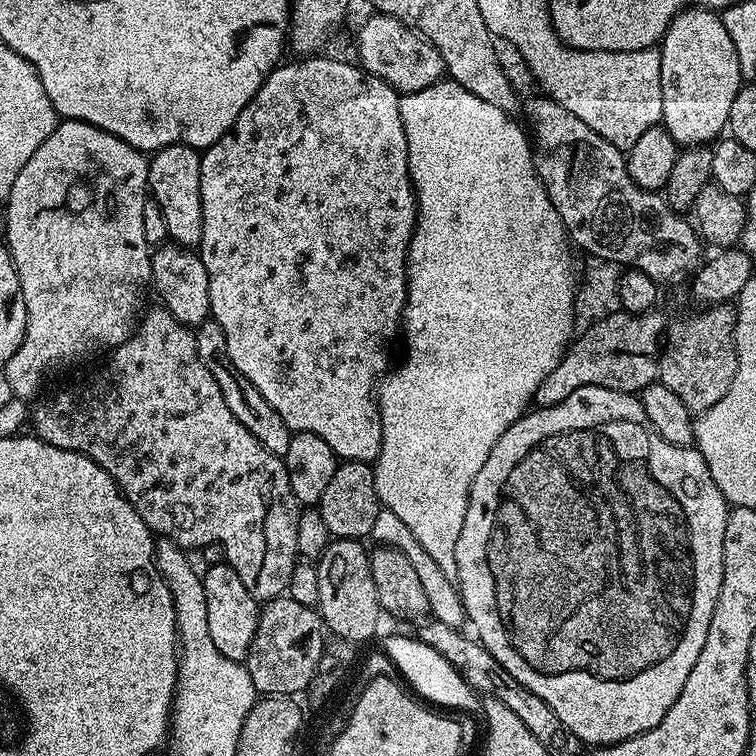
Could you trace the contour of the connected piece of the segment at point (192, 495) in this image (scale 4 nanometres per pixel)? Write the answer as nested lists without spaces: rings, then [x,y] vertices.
[[[163,306],[149,307],[143,313],[138,327],[132,337],[120,344],[111,353],[112,361],[108,364],[108,376],[96,376],[81,392],[60,392],[49,400],[44,400],[36,409],[30,412],[31,431],[40,440],[45,440],[50,446],[58,446],[62,450],[70,450],[98,462],[110,478],[118,485],[124,497],[138,510],[138,514],[150,531],[157,537],[165,540],[173,540],[178,547],[185,550],[199,550],[210,542],[222,542],[226,549],[225,561],[231,568],[238,570],[238,578],[246,585],[246,590],[257,602],[267,602],[283,596],[288,591],[290,574],[298,563],[298,518],[301,509],[290,490],[290,478],[286,474],[286,466],[281,457],[275,456],[234,414],[230,414],[230,406],[226,406],[226,398],[222,398],[222,390],[218,390],[218,382],[214,382],[214,374],[206,370],[202,358],[198,358],[198,346],[196,345],[195,331],[189,325],[178,322],[174,314]]]

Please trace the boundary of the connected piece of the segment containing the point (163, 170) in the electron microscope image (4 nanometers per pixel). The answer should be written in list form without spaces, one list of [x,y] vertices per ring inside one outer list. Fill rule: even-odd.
[[[171,144],[151,153],[148,161],[148,191],[166,220],[168,235],[183,248],[195,249],[202,238],[201,153],[189,144]]]

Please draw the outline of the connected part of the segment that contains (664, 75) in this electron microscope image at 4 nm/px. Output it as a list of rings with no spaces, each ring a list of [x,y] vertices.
[[[685,8],[670,22],[658,51],[663,128],[680,146],[704,146],[715,141],[728,127],[734,94],[742,86],[738,54],[723,19],[710,8]]]

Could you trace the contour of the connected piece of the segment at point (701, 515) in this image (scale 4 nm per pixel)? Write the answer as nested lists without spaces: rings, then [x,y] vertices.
[[[598,386],[574,390],[570,398],[549,408],[537,407],[515,420],[510,430],[494,442],[490,458],[486,458],[478,478],[474,478],[466,522],[462,522],[462,534],[458,534],[458,593],[467,623],[472,623],[471,631],[502,667],[510,670],[526,690],[538,694],[562,718],[565,728],[575,732],[585,745],[622,742],[627,736],[658,726],[666,718],[666,710],[682,694],[682,686],[686,686],[686,678],[690,678],[690,670],[694,670],[694,662],[702,654],[706,630],[710,630],[710,618],[722,590],[722,542],[729,511],[730,505],[714,478],[710,478],[700,451],[694,446],[683,448],[666,442],[645,423],[644,411],[635,395]]]

